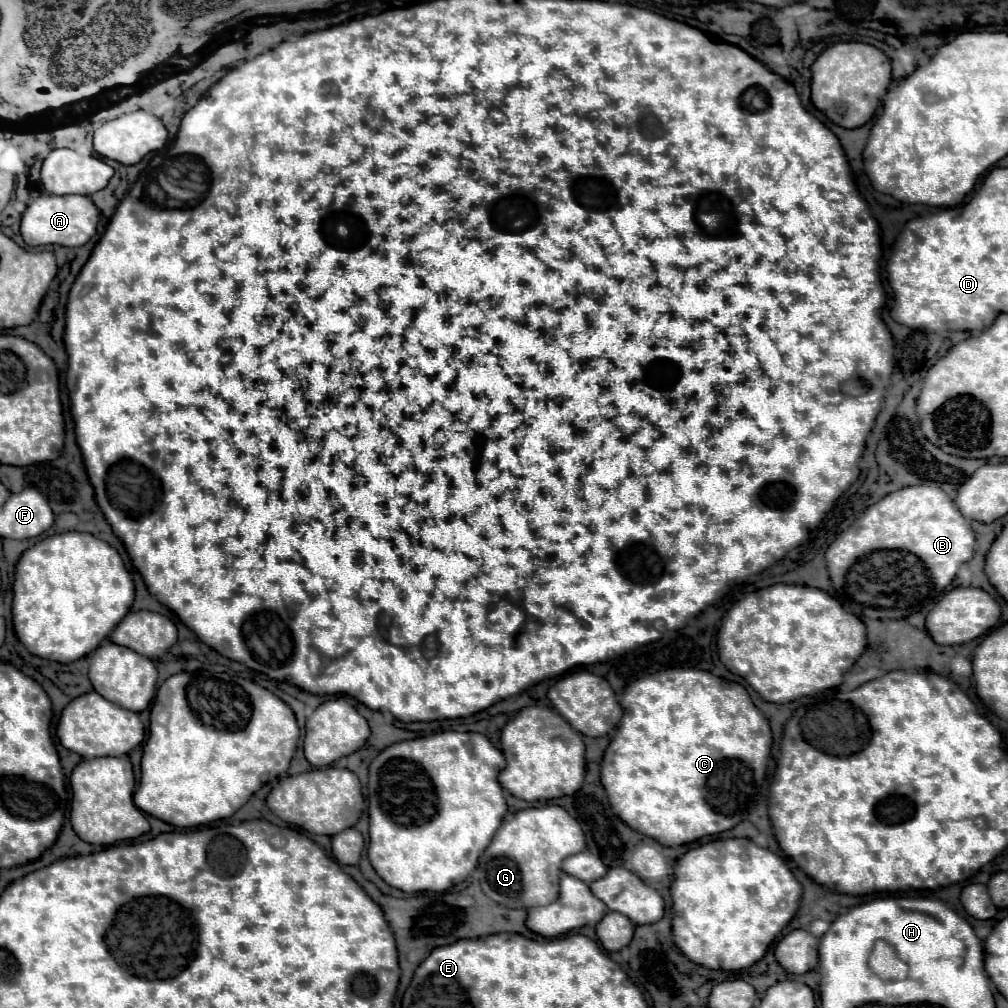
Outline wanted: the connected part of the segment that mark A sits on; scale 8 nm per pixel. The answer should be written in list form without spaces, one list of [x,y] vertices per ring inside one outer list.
[[[40,195],[24,211],[20,233],[22,233],[22,239],[30,247],[50,245],[50,243],[58,243],[64,247],[82,247],[96,233],[98,219],[100,219],[100,211],[96,209],[96,205],[92,203],[90,197],[84,197],[84,195],[68,195],[68,197]]]

